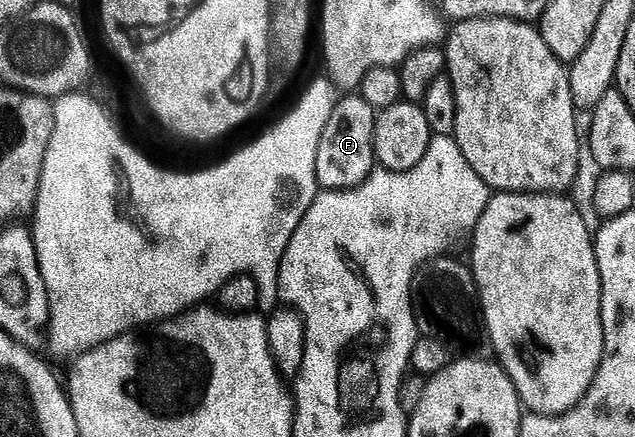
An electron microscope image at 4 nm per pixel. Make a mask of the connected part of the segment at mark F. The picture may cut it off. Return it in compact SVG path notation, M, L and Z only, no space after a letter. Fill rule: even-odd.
M361 95L339 96L336 107L332 111L332 119L328 119L328 127L324 127L324 135L320 135L320 147L316 147L316 179L323 190L355 189L364 183L376 168L374 156L374 119L376 111L372 103L368 103Z

